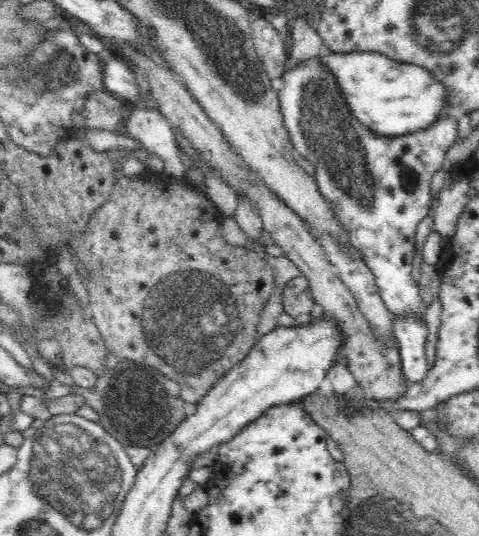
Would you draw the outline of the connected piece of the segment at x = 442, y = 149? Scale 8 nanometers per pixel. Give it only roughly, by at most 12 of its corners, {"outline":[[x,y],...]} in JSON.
{"outline":[[321,63],[283,123],[393,316],[425,319],[414,235],[458,121],[382,136]]}

